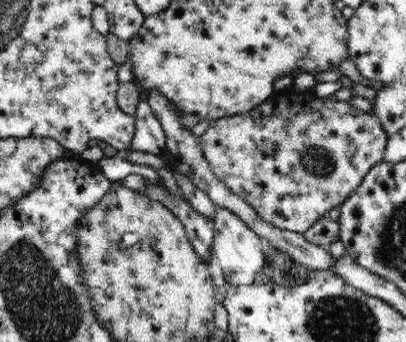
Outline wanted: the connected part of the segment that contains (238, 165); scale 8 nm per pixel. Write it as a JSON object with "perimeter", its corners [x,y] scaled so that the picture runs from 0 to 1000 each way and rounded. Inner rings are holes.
{"perimeter":[[[764,254],[739,266],[724,260],[690,266],[677,272],[675,281],[663,281],[655,298],[628,310],[611,327],[532,348],[517,365],[517,374],[510,374],[507,386],[490,398],[490,421],[498,427],[500,456],[507,459],[510,477],[517,480],[530,523],[544,529],[571,567],[616,596],[626,620],[640,632],[640,640],[665,652],[675,667],[746,684],[759,667],[768,667],[781,643],[805,632],[808,620],[823,605],[847,594],[894,538],[899,518],[909,512],[916,494],[946,471],[956,406],[958,395],[941,374],[936,345],[926,330],[882,322],[882,316],[862,310],[857,298],[833,298],[833,292],[818,292],[818,287],[783,287],[771,254]]]}

